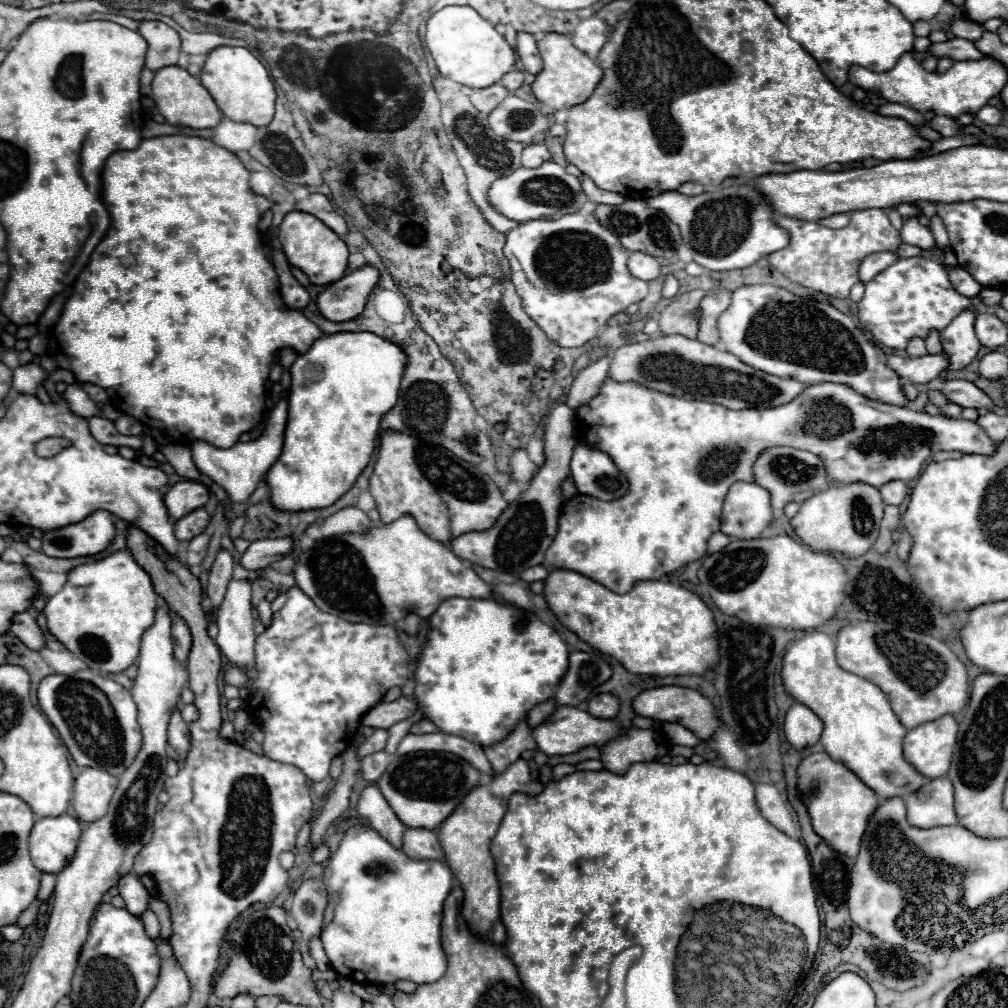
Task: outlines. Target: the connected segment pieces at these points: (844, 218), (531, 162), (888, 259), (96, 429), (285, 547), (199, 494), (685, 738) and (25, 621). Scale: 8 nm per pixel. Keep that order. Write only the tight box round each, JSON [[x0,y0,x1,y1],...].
[[819,214,849,228],[523,144,553,168],[859,252,897,282],[89,418,141,450],[241,536,295,570],[165,480,209,522],[663,724,699,748],[11,610,45,652]]

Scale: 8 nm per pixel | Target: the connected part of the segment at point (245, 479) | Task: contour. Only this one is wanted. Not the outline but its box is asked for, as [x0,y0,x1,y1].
[191,397,288,504]

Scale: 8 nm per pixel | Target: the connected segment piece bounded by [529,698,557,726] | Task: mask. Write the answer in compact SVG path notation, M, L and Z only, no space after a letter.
M549 698L549 700L545 700L545 702L539 702L537 706L533 706L531 710L529 710L529 726L539 726L553 710L555 710L555 700L553 698Z

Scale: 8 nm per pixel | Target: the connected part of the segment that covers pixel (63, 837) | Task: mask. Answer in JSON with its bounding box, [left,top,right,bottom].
[29,814,81,874]

